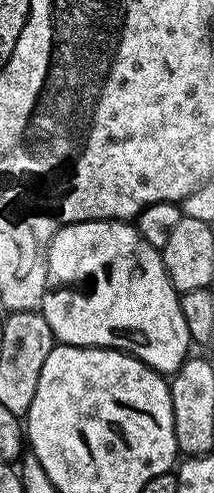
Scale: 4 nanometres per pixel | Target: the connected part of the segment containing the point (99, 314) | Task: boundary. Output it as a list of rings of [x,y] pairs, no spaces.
[[[124,220],[111,222],[70,222],[61,225],[56,235],[52,237],[52,244],[48,249],[48,290],[44,293],[42,313],[50,324],[53,335],[66,346],[98,346],[106,350],[120,350],[124,354],[132,354],[140,362],[146,363],[151,370],[157,370],[159,374],[171,376],[180,369],[180,365],[190,356],[188,345],[193,345],[194,339],[190,328],[186,328],[186,316],[182,316],[180,307],[180,294],[172,287],[168,273],[164,267],[161,251],[152,246],[140,235],[135,225]]]

